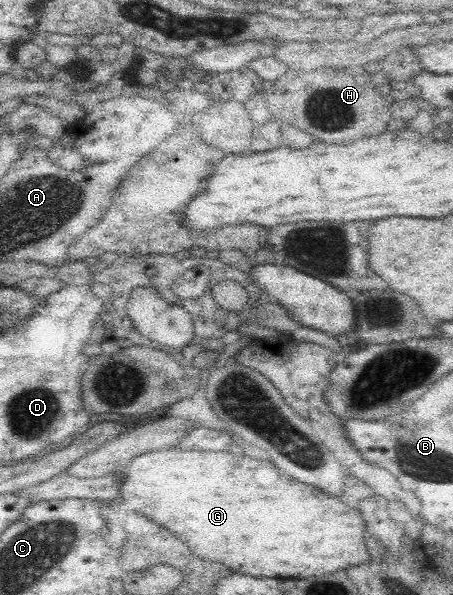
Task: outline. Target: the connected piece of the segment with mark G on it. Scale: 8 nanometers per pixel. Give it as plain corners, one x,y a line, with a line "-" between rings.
177,447
151,451
129,461
131,491
145,487
145,515
179,537
195,557
225,563
253,577
315,577
363,563
369,553
363,543
365,523
357,509
311,485
297,483
269,461
235,457
227,451
181,451

